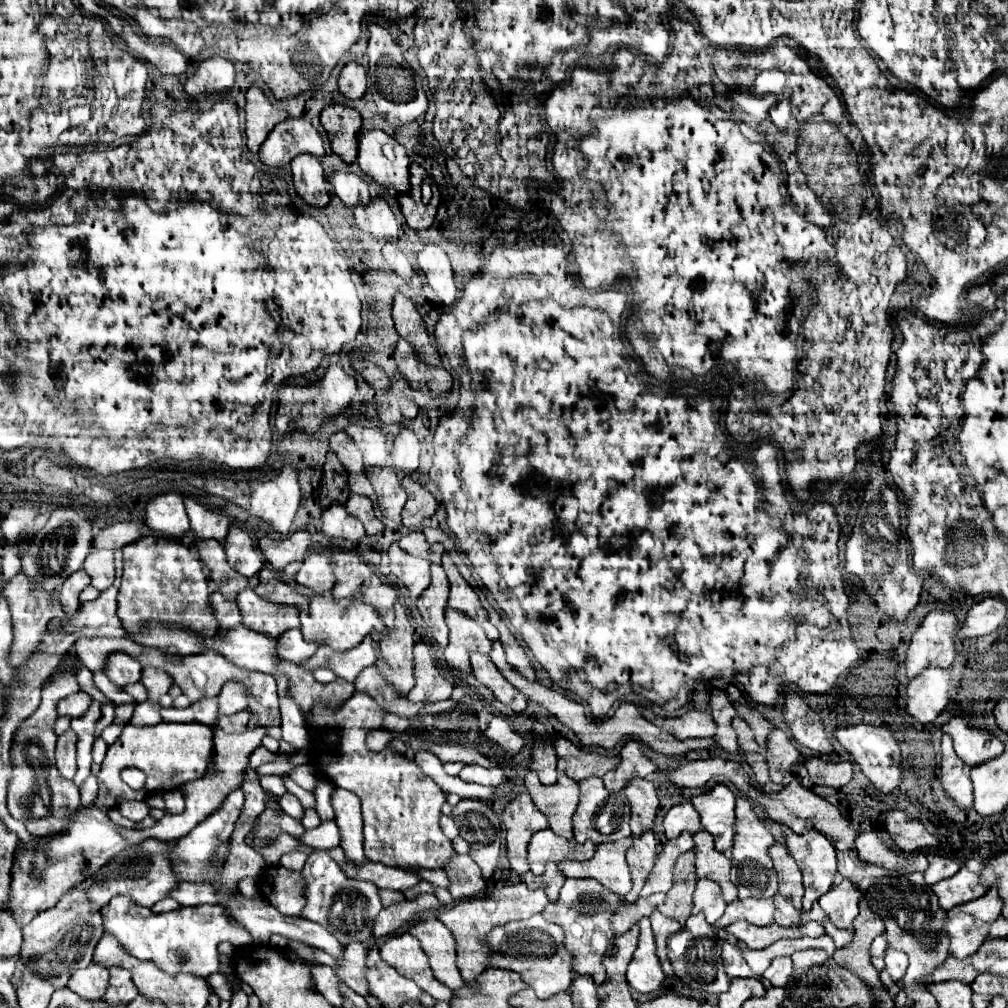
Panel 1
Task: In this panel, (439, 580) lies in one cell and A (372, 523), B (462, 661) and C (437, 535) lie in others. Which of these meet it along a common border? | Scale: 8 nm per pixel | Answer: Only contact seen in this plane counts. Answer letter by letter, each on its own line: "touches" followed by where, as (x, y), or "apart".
A: apart
B: touches (448, 628)
C: apart

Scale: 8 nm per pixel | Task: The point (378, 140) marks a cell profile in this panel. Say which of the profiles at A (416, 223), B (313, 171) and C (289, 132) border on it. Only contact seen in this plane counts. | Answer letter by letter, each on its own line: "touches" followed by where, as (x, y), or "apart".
A: touches (409, 182)
B: apart
C: apart

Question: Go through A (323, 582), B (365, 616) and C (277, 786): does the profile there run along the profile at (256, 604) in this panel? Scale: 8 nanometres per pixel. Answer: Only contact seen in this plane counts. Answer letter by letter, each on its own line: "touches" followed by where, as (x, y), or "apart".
A: apart
B: touches (299, 620)
C: apart

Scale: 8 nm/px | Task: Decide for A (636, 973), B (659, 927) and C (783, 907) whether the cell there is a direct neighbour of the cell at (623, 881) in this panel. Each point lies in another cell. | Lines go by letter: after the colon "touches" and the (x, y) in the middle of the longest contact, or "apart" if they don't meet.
A: apart
B: apart
C: apart

